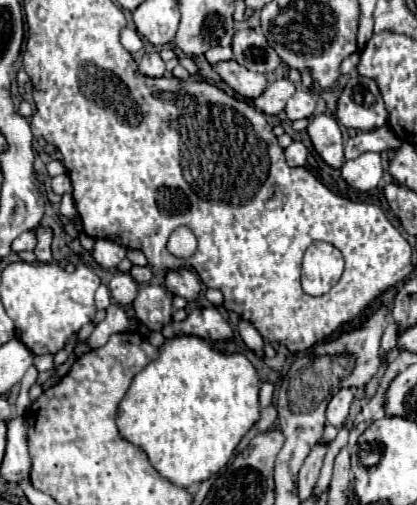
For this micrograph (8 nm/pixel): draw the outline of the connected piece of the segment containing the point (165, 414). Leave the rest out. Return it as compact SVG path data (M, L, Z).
M177 336L177 338L171 338L171 340L165 340L165 344L161 346L161 352L159 352L159 358L153 360L151 364L147 364L131 382L131 388L129 392L125 394L125 398L121 400L119 404L119 410L117 410L117 428L119 428L119 434L123 440L139 446L147 456L149 456L149 462L153 464L153 468L165 478L169 480L171 484L175 484L177 488L189 488L191 484L197 484L197 482L203 482L207 480L211 474L219 472L227 462L229 458L233 456L237 444L241 442L241 438L247 434L247 430L259 420L259 378L257 378L257 372L253 368L253 364L243 356L243 354L223 354L219 352L213 344L197 338L197 336Z

